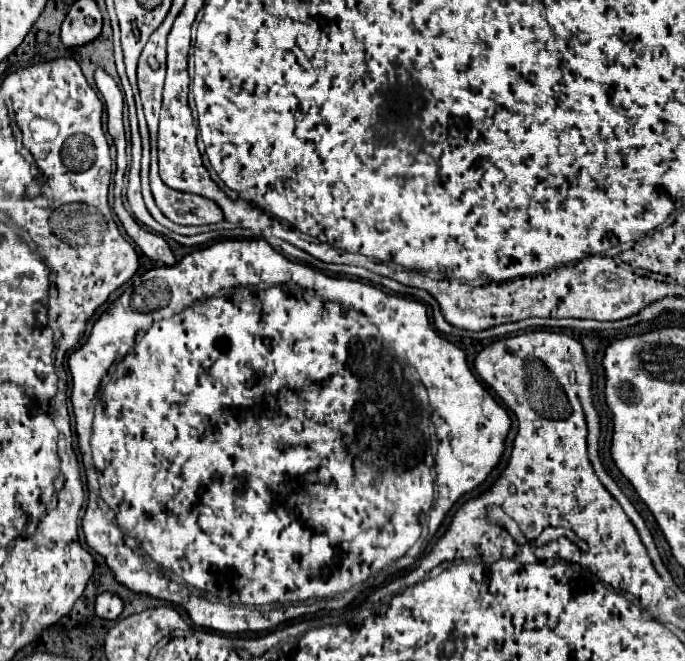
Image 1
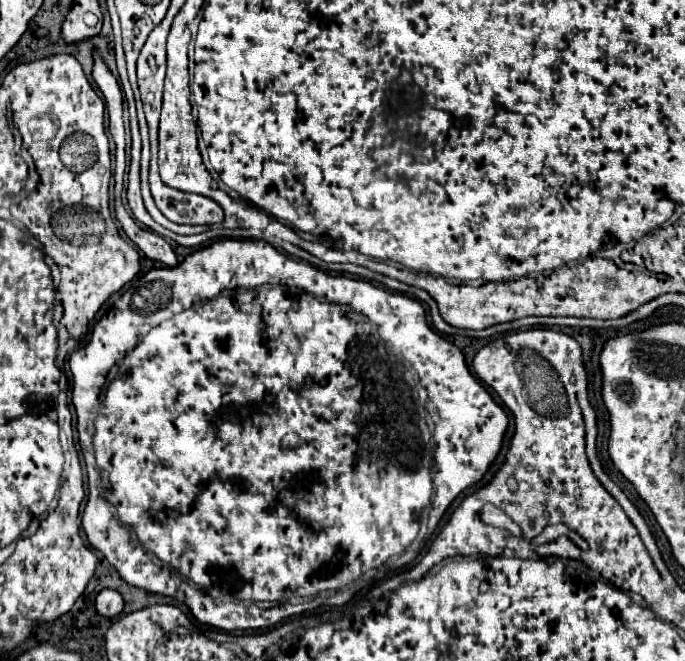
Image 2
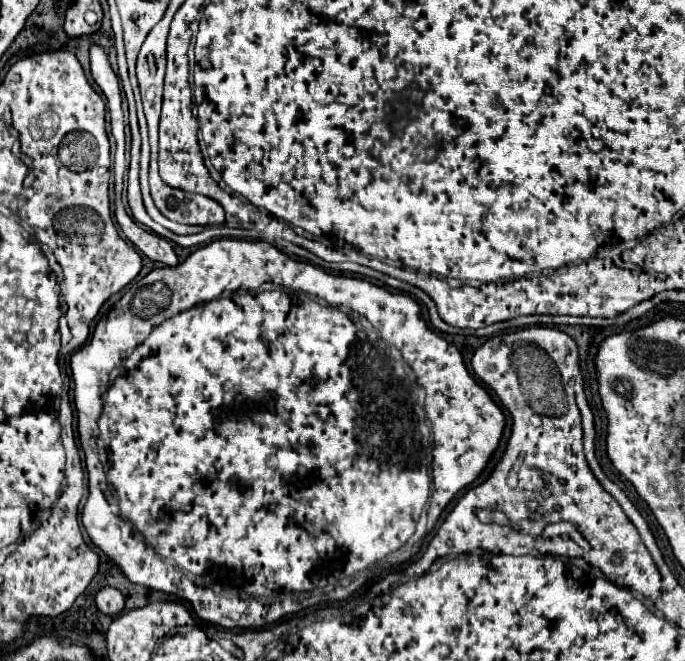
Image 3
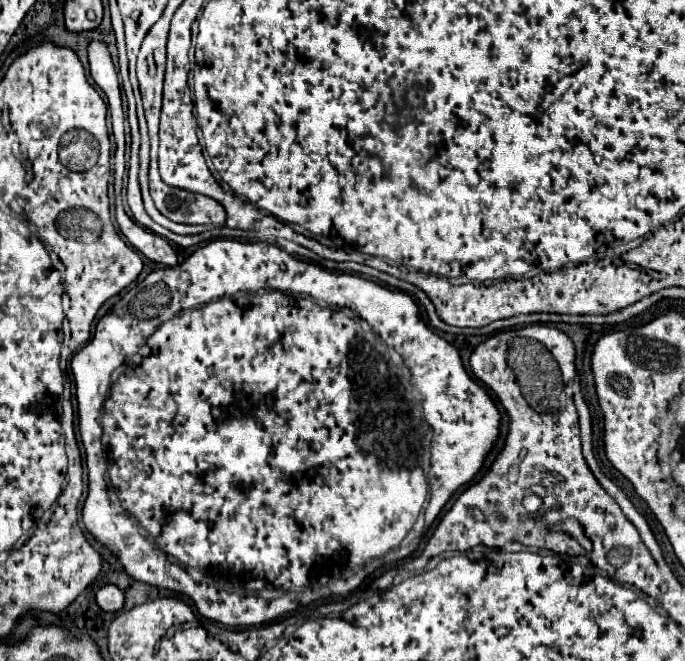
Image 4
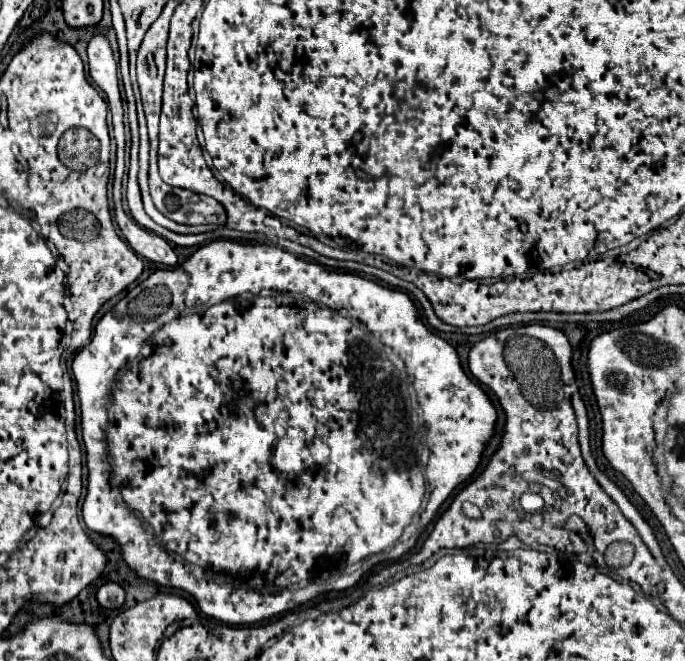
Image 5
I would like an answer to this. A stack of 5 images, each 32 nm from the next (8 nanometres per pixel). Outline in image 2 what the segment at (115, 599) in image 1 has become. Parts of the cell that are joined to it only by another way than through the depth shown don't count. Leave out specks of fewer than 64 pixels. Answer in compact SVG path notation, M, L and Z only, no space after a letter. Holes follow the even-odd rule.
M102 590L98 596L96 596L96 610L98 614L106 616L106 618L114 618L118 616L122 610L124 610L124 600L120 596L120 592L116 590Z

